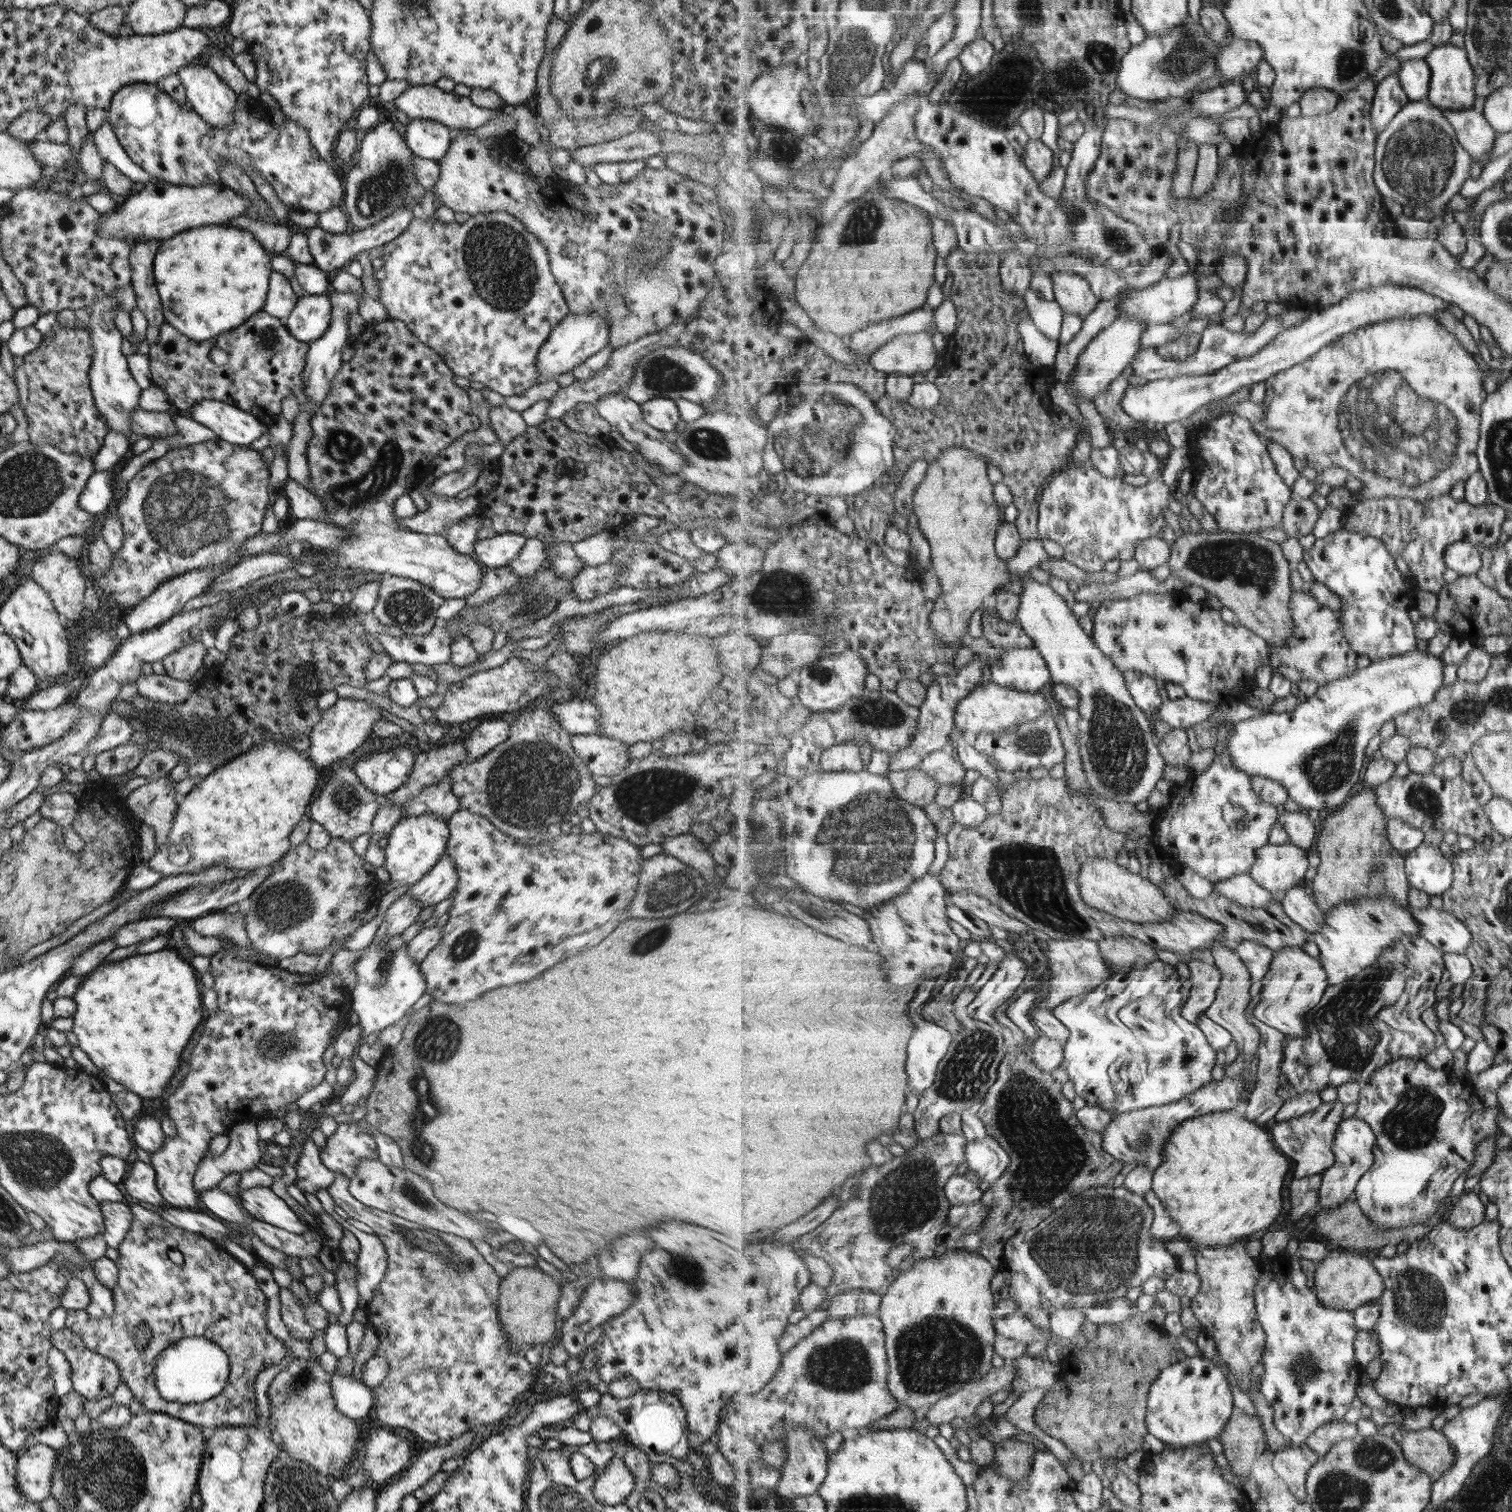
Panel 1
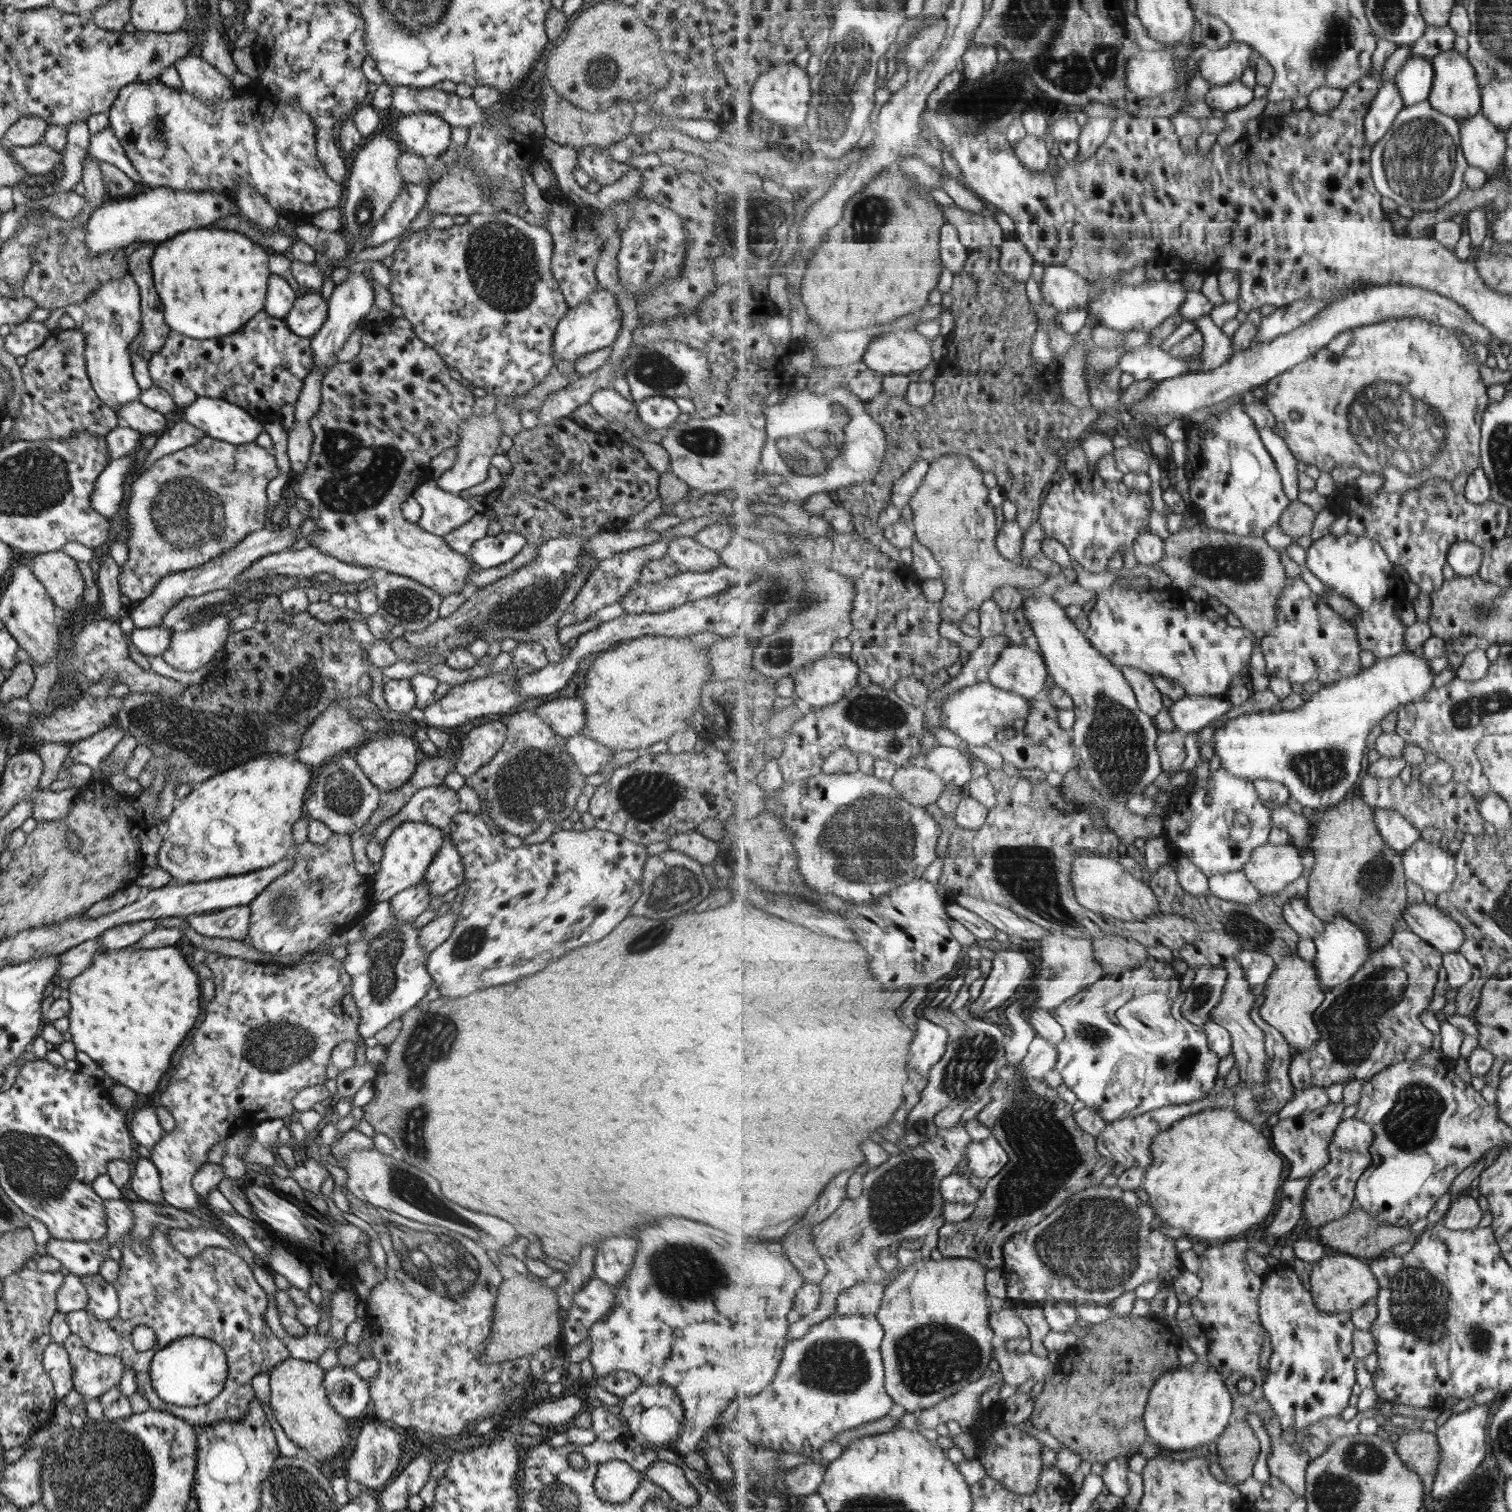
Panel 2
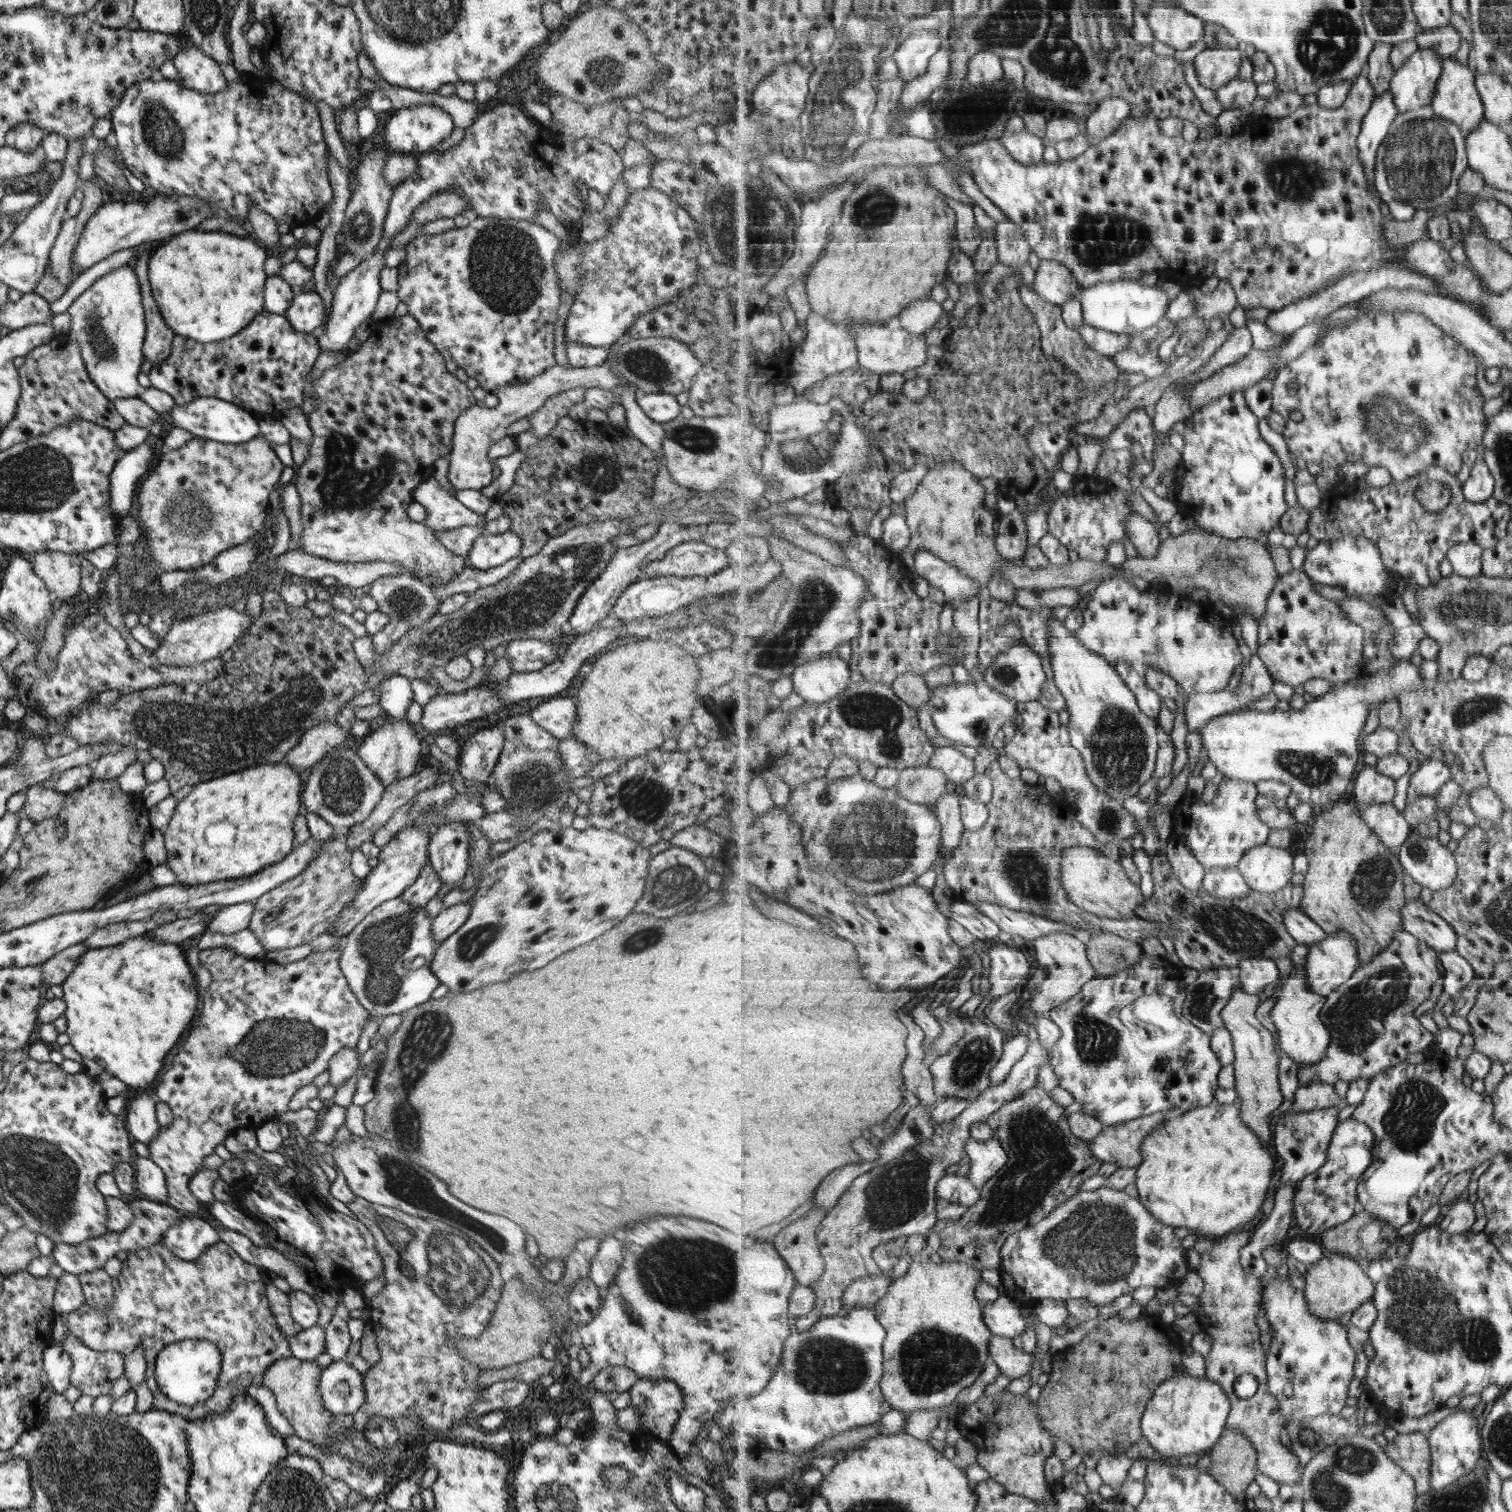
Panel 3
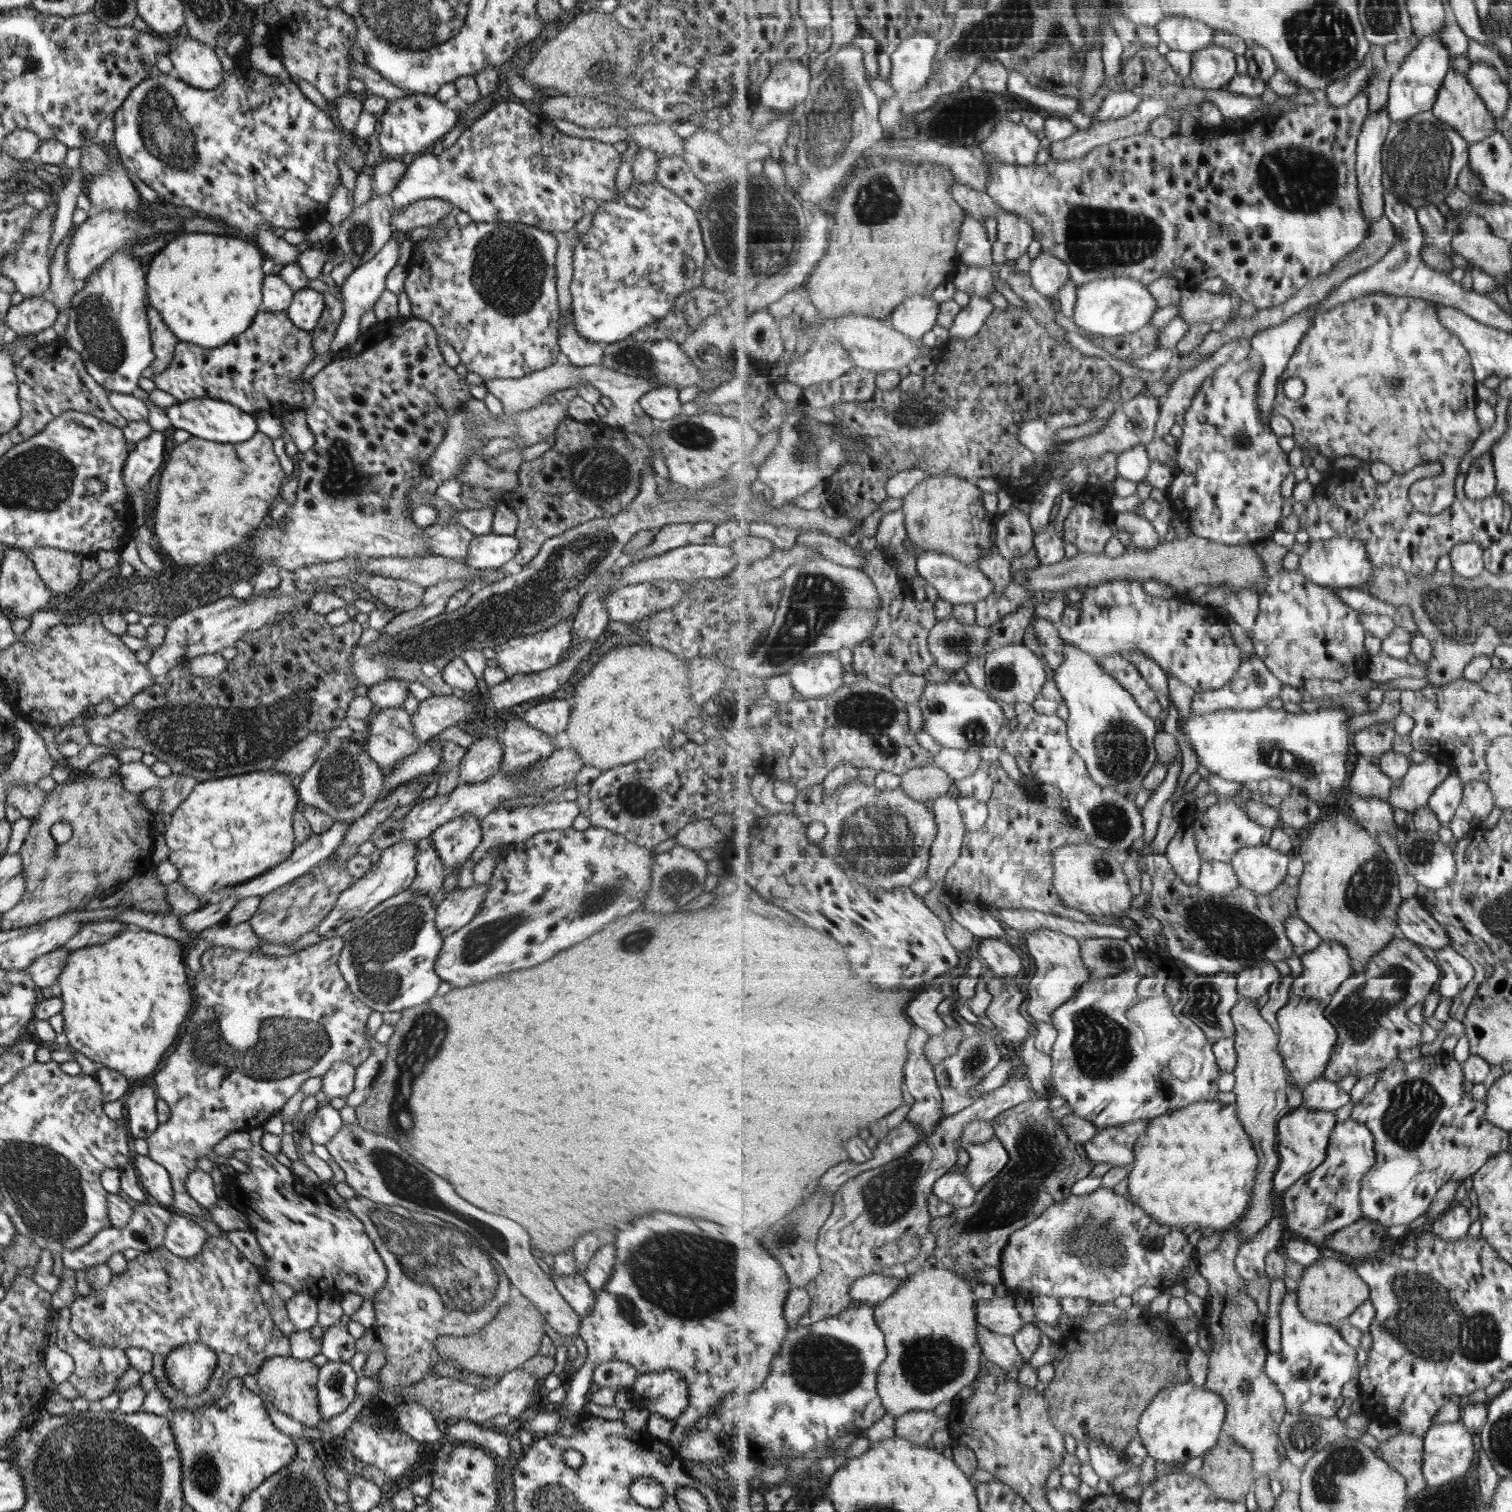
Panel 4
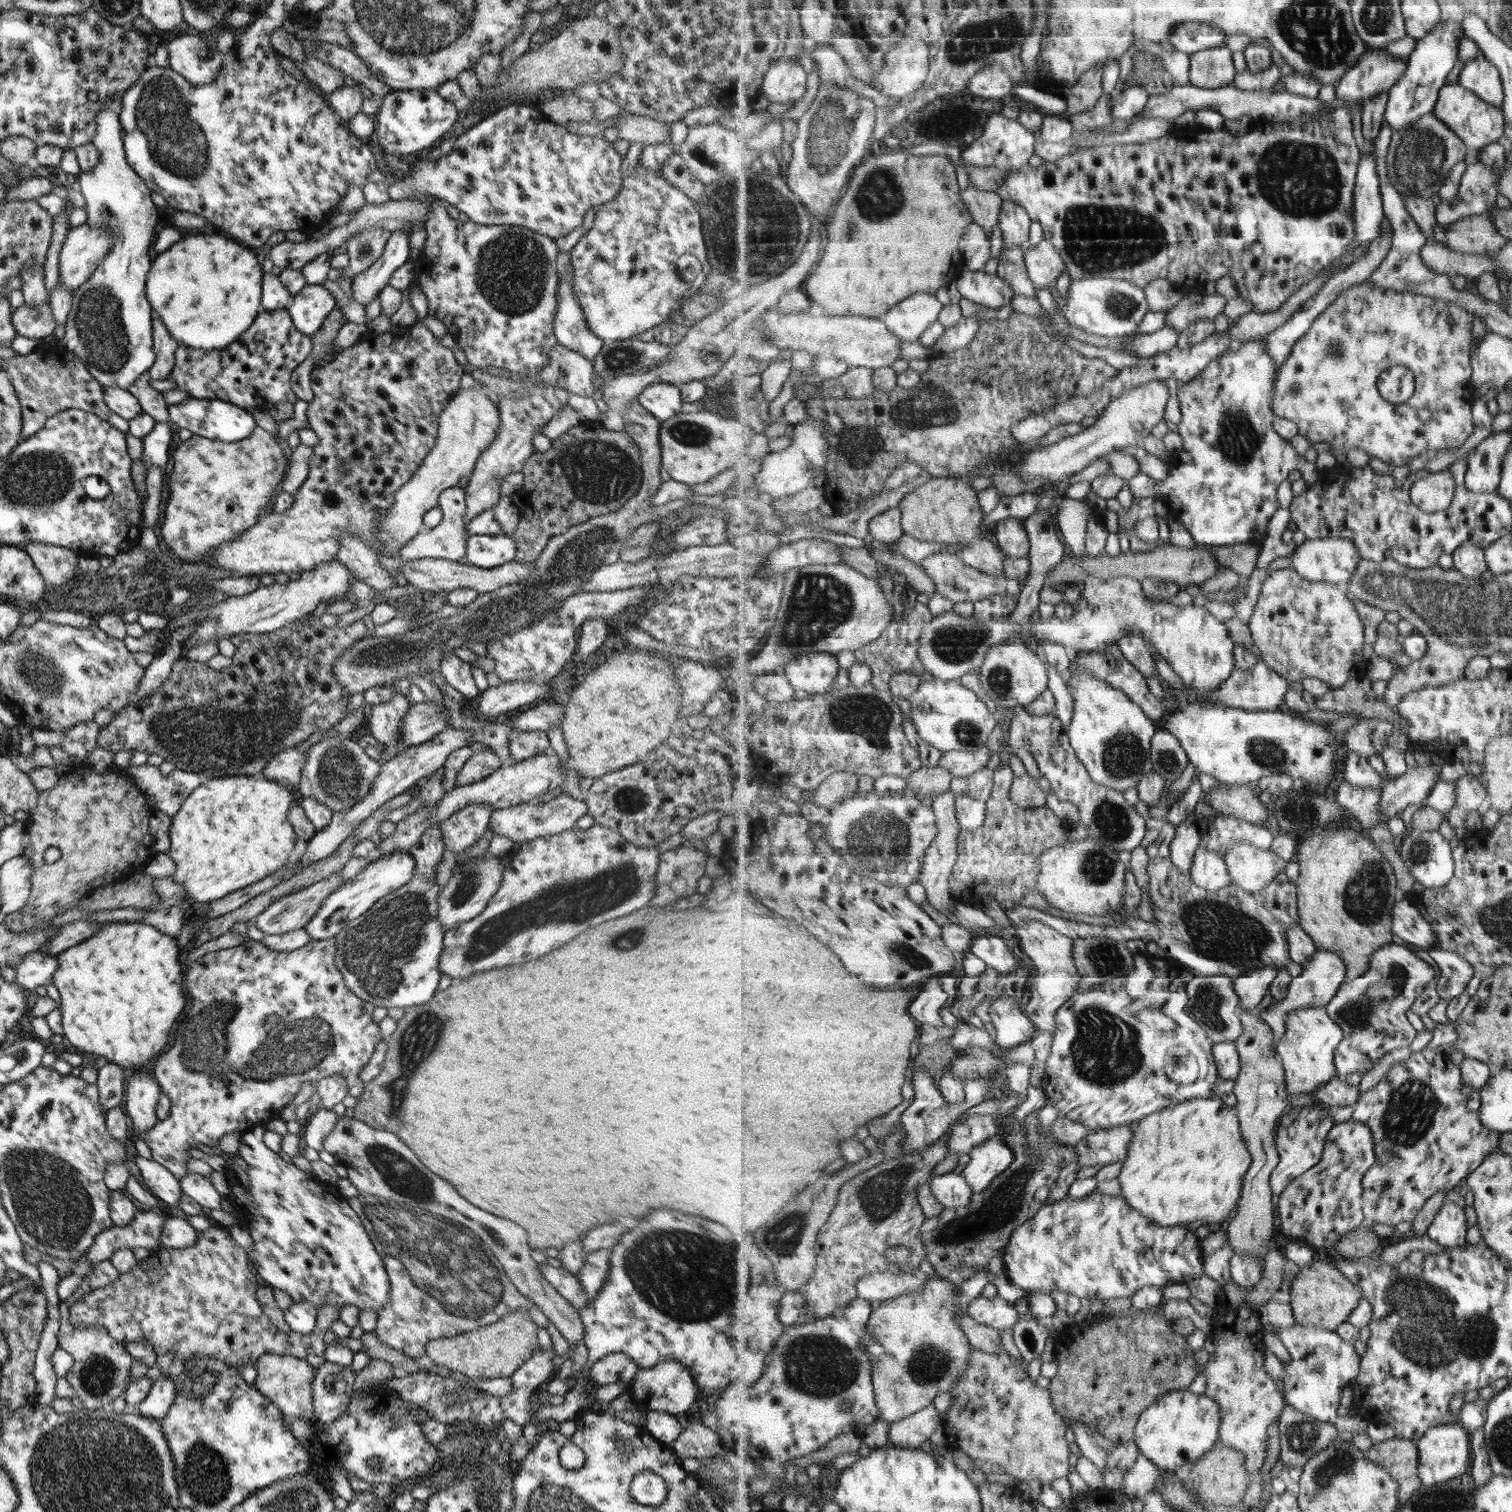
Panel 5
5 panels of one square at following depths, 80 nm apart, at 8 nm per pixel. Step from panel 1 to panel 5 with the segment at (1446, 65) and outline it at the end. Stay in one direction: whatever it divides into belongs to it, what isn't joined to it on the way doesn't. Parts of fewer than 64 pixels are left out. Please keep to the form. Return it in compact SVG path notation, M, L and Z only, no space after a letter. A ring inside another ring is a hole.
M1461 83L1445 85L1440 90L1440 97L1434 113L1445 125L1465 141L1473 150L1480 151L1488 144L1502 140L1505 134L1505 117L1502 107L1495 106L1485 99L1479 98L1472 90L1461 86Z

